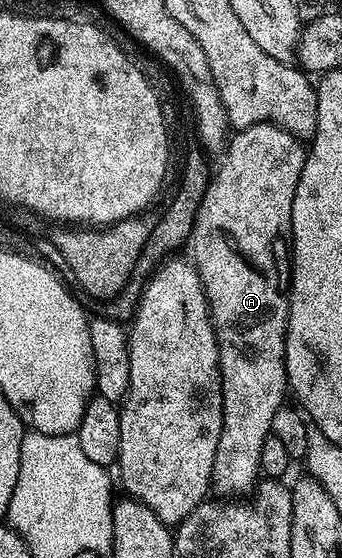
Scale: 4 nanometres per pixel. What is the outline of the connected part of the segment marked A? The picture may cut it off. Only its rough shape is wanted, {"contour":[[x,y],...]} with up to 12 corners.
{"contour":[[235,131],[190,247],[216,330],[211,489],[251,495],[289,393],[292,229],[306,146]]}

